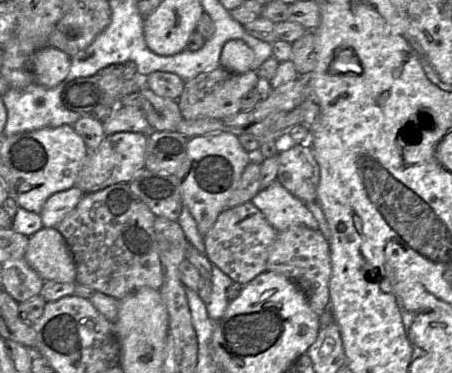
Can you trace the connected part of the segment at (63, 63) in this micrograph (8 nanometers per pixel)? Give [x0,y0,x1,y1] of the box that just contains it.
[31,45,70,87]

